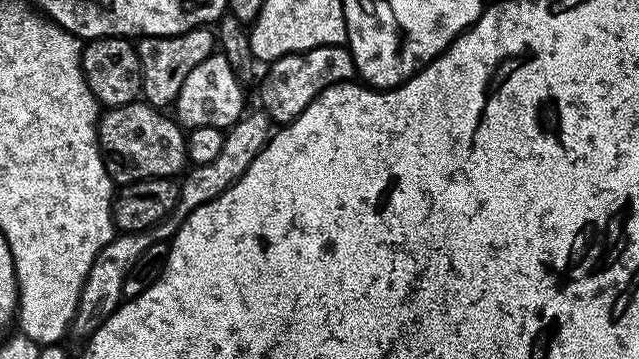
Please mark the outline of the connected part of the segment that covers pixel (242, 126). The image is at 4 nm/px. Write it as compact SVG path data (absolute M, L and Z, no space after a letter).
M265 111L250 112L243 112L240 120L225 130L222 150L220 155L216 155L216 159L212 159L212 163L195 165L181 178L178 202L165 221L158 222L154 228L146 230L145 233L119 232L102 248L100 255L96 255L96 263L92 263L92 271L88 271L88 279L84 279L80 291L72 326L73 336L89 339L116 312L124 300L122 296L124 279L132 271L136 259L140 259L140 255L144 255L144 251L148 251L148 247L152 247L154 241L169 242L189 213L196 211L196 207L216 199L224 191L228 191L228 187L235 185L248 171L248 167L252 167L252 159L256 159L256 155L262 153L272 136L272 122Z

